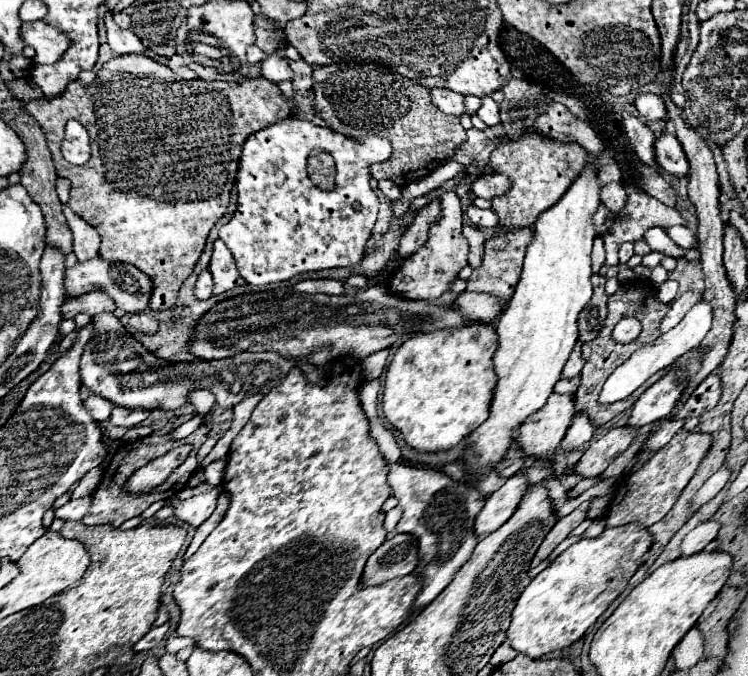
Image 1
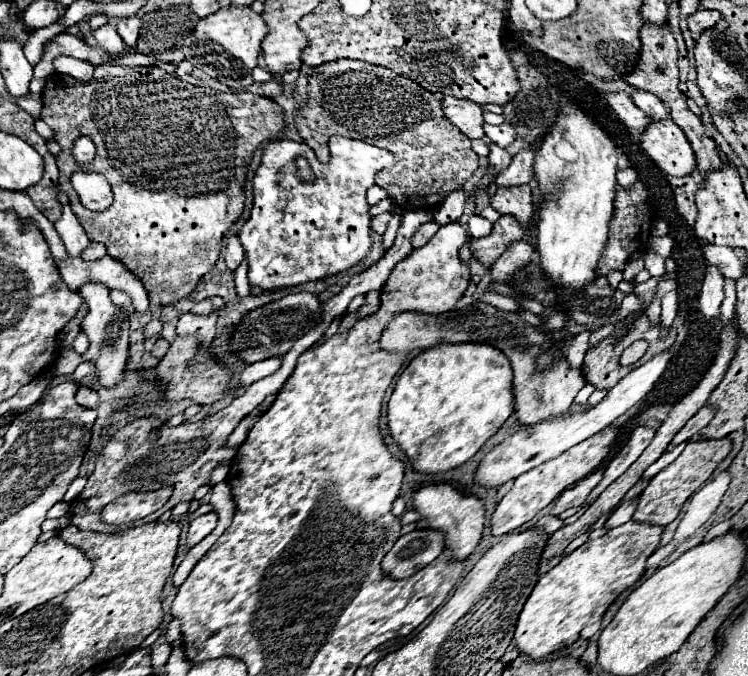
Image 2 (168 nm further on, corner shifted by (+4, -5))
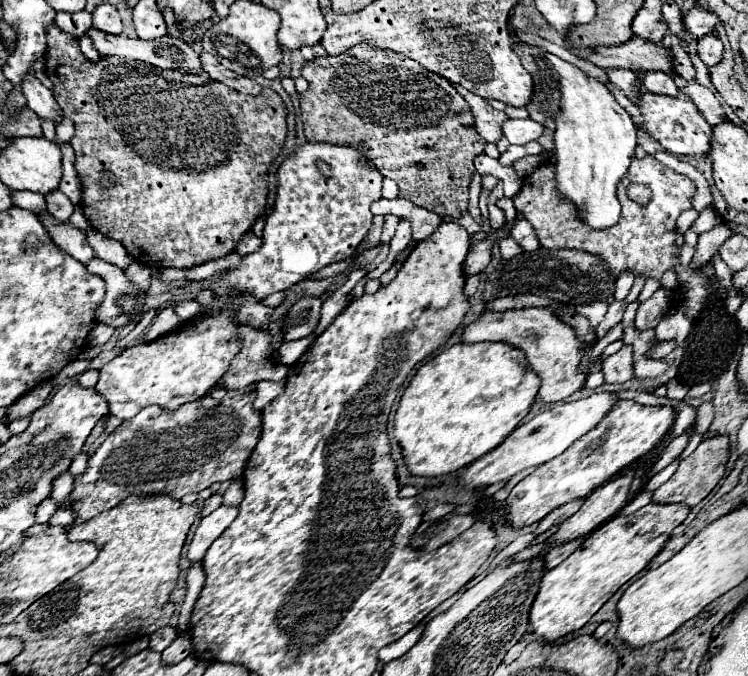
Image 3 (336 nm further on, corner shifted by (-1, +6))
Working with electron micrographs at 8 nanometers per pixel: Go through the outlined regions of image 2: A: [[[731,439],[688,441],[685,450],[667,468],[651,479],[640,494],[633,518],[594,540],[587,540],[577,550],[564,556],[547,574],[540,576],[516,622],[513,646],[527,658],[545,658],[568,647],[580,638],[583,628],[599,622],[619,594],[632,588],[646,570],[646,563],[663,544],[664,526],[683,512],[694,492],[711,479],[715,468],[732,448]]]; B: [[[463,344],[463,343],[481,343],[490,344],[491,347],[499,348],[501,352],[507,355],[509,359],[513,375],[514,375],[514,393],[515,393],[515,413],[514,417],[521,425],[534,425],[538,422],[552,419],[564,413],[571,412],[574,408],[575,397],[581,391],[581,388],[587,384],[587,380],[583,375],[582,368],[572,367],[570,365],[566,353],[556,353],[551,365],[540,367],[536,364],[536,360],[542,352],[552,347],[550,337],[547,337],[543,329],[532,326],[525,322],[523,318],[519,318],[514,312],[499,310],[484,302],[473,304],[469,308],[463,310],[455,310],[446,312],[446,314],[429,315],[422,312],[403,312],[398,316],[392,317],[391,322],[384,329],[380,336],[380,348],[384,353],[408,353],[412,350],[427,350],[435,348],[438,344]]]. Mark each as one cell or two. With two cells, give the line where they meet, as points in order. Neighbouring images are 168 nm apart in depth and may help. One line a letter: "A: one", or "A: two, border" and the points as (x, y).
A: two, border (631, 519), (654, 523), (663, 527)
B: one

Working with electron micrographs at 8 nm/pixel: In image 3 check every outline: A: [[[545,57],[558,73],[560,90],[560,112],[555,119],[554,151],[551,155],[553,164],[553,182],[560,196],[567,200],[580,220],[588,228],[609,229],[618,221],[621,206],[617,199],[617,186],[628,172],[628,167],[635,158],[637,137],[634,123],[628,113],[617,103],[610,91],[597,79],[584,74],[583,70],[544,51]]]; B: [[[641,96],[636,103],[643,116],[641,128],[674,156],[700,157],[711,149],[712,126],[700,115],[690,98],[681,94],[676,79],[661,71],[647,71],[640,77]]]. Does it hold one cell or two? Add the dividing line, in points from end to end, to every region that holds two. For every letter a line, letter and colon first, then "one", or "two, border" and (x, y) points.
A: one
B: two, border (642, 91), (647, 90), (655, 94), (667, 96), (681, 95)

